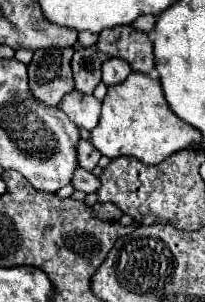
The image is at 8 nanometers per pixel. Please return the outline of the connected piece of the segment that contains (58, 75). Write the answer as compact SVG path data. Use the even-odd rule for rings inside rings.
M73 48L35 50L29 64L29 88L37 100L47 106L57 106L73 88L71 58Z

